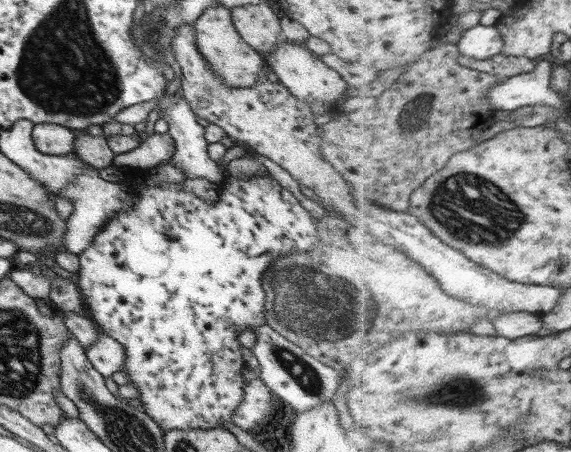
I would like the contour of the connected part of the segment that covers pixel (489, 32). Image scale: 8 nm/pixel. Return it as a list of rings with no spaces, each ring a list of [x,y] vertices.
[[[476,25],[461,36],[458,43],[463,56],[488,60],[503,53],[505,37],[496,26]]]

